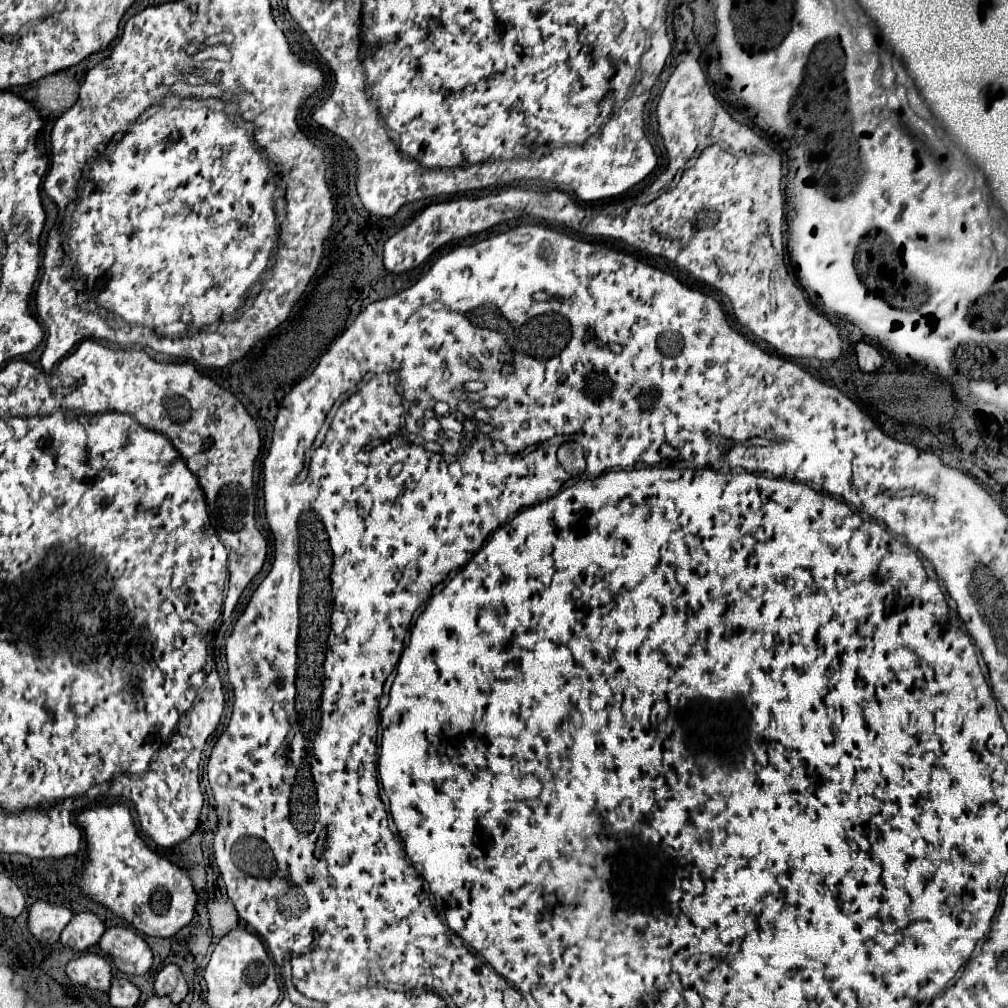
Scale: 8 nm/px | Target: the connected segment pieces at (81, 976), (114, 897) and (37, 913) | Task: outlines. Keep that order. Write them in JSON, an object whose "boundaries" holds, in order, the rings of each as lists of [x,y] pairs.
{"boundaries":[[[[85,951],[73,961],[69,961],[65,967],[65,973],[71,979],[71,983],[85,985],[105,993],[109,991],[111,977],[113,977],[109,961],[95,951]]],[[[111,805],[87,809],[79,815],[79,825],[85,827],[89,845],[87,867],[79,879],[79,887],[87,897],[109,907],[149,937],[171,937],[193,919],[197,893],[193,891],[191,879],[183,869],[145,845],[137,835],[129,807]]],[[[39,899],[29,907],[29,931],[43,945],[51,945],[59,939],[63,927],[71,921],[71,917],[73,913],[67,907]]]]}

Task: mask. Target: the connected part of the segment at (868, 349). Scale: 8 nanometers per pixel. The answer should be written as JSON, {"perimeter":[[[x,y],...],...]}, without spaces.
{"perimeter":[[[859,343],[859,345],[855,347],[855,353],[857,353],[858,366],[863,372],[876,372],[881,369],[883,363],[885,363],[883,355],[881,355],[875,347],[871,347],[871,345],[867,345],[867,343]]]}

